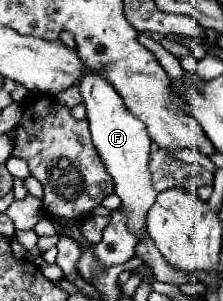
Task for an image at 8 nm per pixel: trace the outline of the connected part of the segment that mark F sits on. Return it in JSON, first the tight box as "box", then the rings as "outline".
{"box":[77,73,157,237],"outline":[[[85,73],[77,87],[87,109],[93,145],[99,151],[107,173],[113,177],[115,193],[121,197],[121,205],[129,215],[129,229],[137,237],[141,237],[145,229],[145,215],[149,207],[155,203],[157,195],[157,191],[151,187],[151,173],[147,169],[151,137],[145,125],[141,125],[141,121],[137,121],[137,117],[133,117],[129,109],[125,109],[125,103],[121,101],[121,95],[113,89],[113,85],[109,85],[109,81],[105,81],[99,73]]]}

